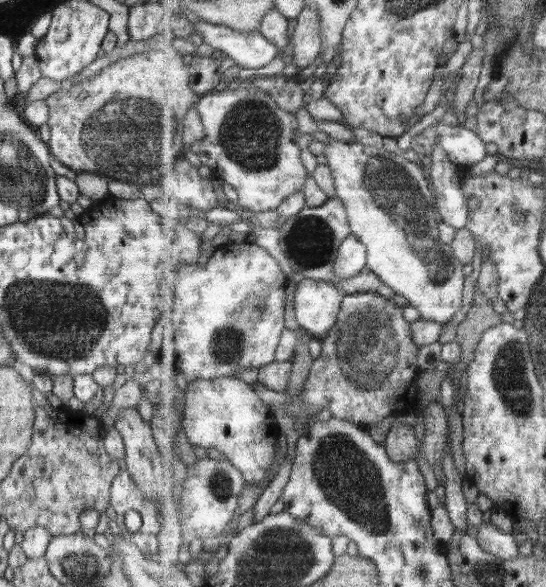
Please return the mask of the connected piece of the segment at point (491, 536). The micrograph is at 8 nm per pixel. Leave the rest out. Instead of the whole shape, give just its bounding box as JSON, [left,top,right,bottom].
[477,523,520,559]

